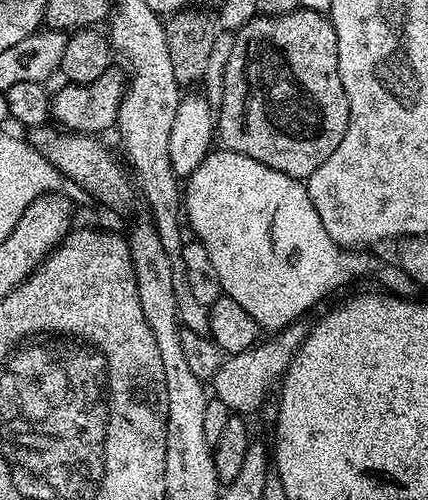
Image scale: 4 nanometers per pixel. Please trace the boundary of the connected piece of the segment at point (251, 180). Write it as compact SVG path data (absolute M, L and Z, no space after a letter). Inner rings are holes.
M223 149L210 150L205 159L194 169L192 175L189 175L183 184L182 211L186 216L187 226L189 223L192 226L193 233L196 234L193 236L204 246L206 253L210 255L210 262L214 265L214 273L218 273L221 292L229 295L234 301L238 301L238 305L242 305L242 309L246 309L246 313L250 313L250 317L254 317L254 321L260 326L261 332L264 333L283 331L290 324L303 320L305 318L303 315L315 303L322 302L327 295L334 294L339 287L346 286L348 282L356 283L359 279L374 274L380 267L379 261L371 255L373 253L371 250L345 249L336 244L334 237L330 237L330 233L326 233L326 225L322 225L322 217L318 217L318 209L314 209L314 201L310 201L307 186L301 180L292 179L278 169L270 169L270 165L262 165L262 161L254 161L254 157L246 157L242 153L234 153Z

